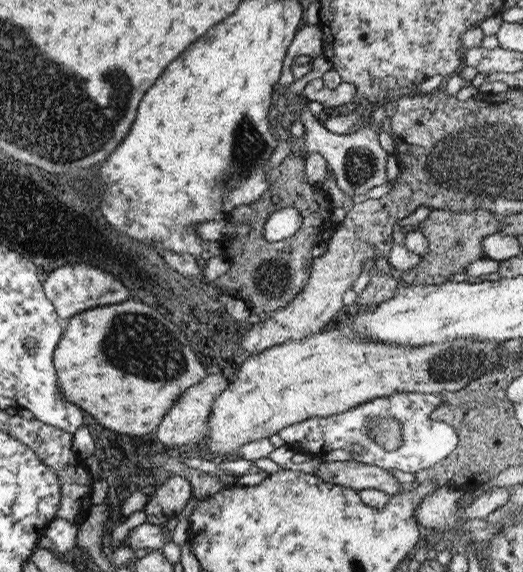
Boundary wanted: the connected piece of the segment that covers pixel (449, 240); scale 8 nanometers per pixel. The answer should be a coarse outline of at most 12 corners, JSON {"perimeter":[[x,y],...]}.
{"perimeter":[[431,211],[420,222],[430,251],[401,272],[408,285],[450,282],[484,258],[501,216]]}

